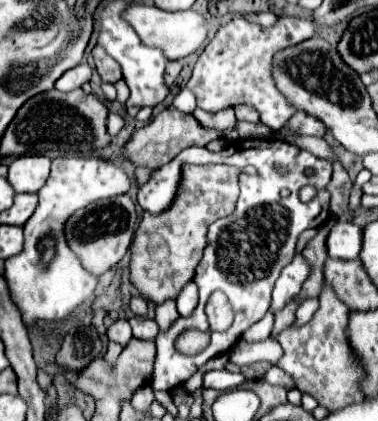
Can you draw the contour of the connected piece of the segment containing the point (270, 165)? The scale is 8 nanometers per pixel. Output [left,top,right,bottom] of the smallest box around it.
[138,139,332,391]

